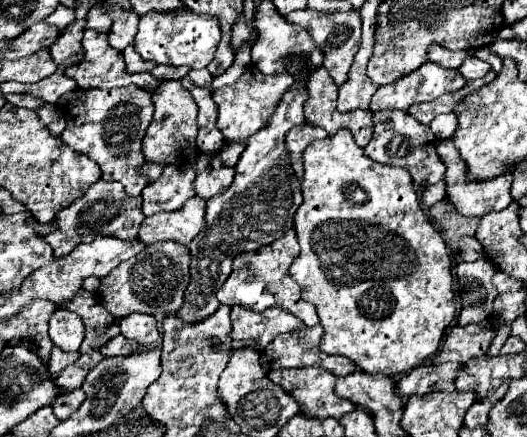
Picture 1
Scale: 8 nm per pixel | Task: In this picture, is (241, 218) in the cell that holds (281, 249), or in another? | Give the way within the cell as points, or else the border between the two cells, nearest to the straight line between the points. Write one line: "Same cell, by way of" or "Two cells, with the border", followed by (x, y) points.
Two cells, with the border (218, 301), (217, 291), (231, 274), (234, 256), (256, 251), (268, 244), (271, 245), (289, 229), (294, 228)

